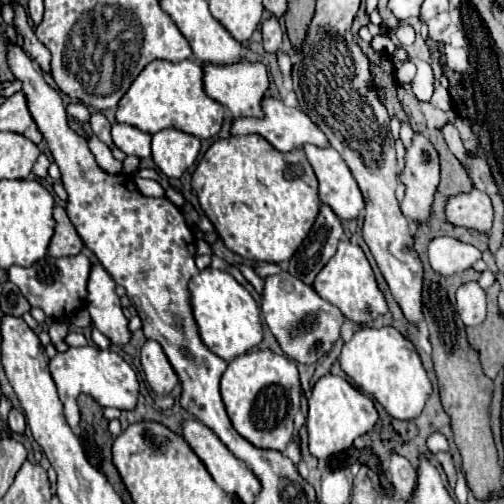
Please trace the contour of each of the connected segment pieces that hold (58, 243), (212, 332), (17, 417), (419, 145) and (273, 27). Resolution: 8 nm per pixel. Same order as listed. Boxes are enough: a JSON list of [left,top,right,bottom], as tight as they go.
[[47,206,85,256],[189,268,263,362],[7,406,25,434],[399,134,439,224],[263,18,283,52]]

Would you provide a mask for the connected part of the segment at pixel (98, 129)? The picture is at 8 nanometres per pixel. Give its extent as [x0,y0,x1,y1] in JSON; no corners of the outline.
[89,112,113,146]

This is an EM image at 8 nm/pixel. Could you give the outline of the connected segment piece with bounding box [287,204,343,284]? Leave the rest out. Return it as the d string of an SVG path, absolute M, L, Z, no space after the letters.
M321 204L319 216L309 236L299 246L299 250L293 254L293 258L287 262L287 272L311 284L317 272L335 254L341 236L343 236L341 220L337 218L337 214L331 210L329 204Z

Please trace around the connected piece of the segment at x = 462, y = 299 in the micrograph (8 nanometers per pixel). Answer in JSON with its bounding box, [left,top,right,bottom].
[457,282,485,326]

